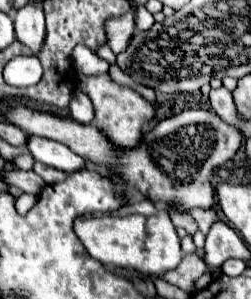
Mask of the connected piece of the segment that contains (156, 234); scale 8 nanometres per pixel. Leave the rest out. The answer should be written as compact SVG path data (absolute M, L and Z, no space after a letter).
M151 200L125 204L117 212L109 212L109 214L79 216L75 220L75 234L81 240L81 244L85 246L85 250L95 260L99 260L101 264L133 268L133 270L137 270L141 274L147 274L147 276L163 276L167 270L173 270L183 258L183 252L181 252L181 246L179 246L179 236L177 236L175 226L169 218L169 212L165 208L157 208L157 204L153 204Z

